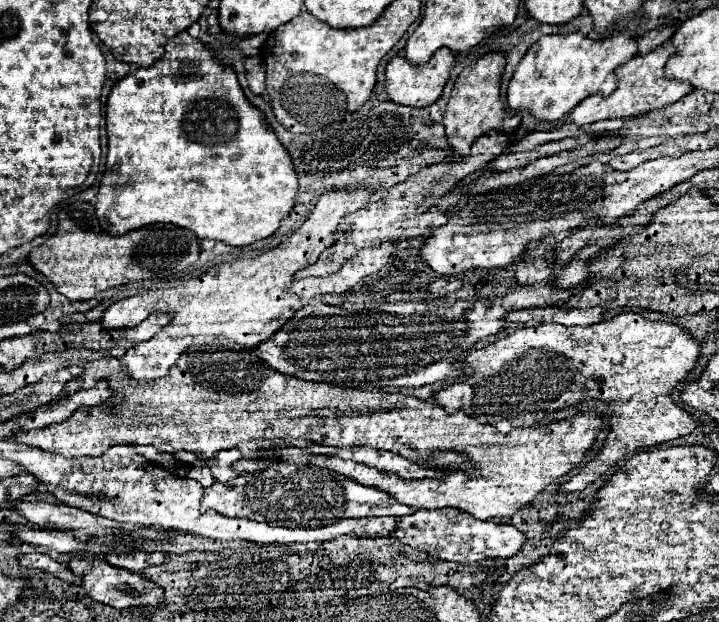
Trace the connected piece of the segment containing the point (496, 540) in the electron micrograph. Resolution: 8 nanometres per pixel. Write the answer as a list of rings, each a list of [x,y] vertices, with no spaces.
[[[435,508],[435,510],[417,510],[411,516],[401,518],[395,536],[421,552],[429,552],[441,560],[453,560],[459,564],[473,564],[485,558],[509,558],[521,550],[525,544],[525,534],[515,526],[497,524],[493,520],[477,520],[467,512],[455,508]]]

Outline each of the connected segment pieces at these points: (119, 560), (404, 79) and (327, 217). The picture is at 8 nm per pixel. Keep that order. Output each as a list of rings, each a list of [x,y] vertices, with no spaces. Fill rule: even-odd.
[[[137,552],[131,556],[119,556],[119,554],[107,554],[105,560],[117,568],[125,568],[131,572],[143,572],[149,566],[159,566],[165,560],[163,552]]]
[[[439,48],[429,62],[421,64],[421,66],[413,66],[409,64],[403,56],[395,56],[389,60],[387,70],[385,70],[385,90],[387,96],[397,102],[397,104],[405,104],[405,106],[413,106],[413,108],[423,108],[423,106],[431,106],[443,92],[443,86],[449,78],[453,66],[453,52],[449,48]]]
[[[371,176],[371,184],[373,184],[371,188],[361,186],[357,190],[327,190],[319,196],[319,200],[309,208],[307,214],[293,216],[291,212],[283,220],[285,226],[281,226],[271,238],[263,240],[259,246],[251,246],[249,254],[253,254],[255,258],[239,258],[237,254],[247,254],[247,248],[237,248],[233,254],[235,258],[229,258],[231,254],[225,252],[221,254],[221,264],[215,266],[215,260],[209,260],[207,266],[197,264],[193,272],[189,272],[187,276],[175,278],[177,282],[167,282],[179,286],[143,290],[109,306],[101,320],[101,326],[105,330],[133,328],[155,311],[173,316],[173,320],[151,340],[145,340],[135,348],[123,352],[119,356],[119,362],[127,368],[127,372],[135,380],[161,378],[177,362],[179,354],[193,344],[235,340],[237,344],[243,346],[243,336],[263,336],[263,340],[267,340],[299,308],[309,304],[313,296],[327,294],[327,292],[347,292],[361,278],[379,272],[387,264],[389,256],[393,254],[395,244],[381,244],[377,248],[359,250],[355,258],[347,260],[341,266],[339,272],[321,278],[321,290],[319,290],[319,282],[313,278],[305,278],[299,282],[293,280],[293,274],[297,270],[315,264],[319,254],[333,244],[333,232],[337,230],[339,220],[345,214],[355,212],[357,208],[363,208],[369,202],[377,186],[375,180],[377,176]]]

